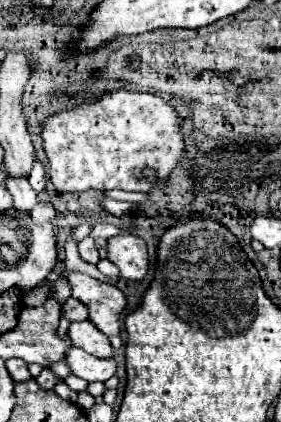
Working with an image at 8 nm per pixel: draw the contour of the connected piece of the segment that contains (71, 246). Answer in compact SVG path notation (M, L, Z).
M67 238L65 242L65 270L63 270L63 278L69 276L69 272L87 272L89 276L95 276L96 279L102 282L109 282L110 278L104 276L97 270L97 266L91 266L87 262L81 260L79 252L77 252L77 242L73 242L71 238Z

